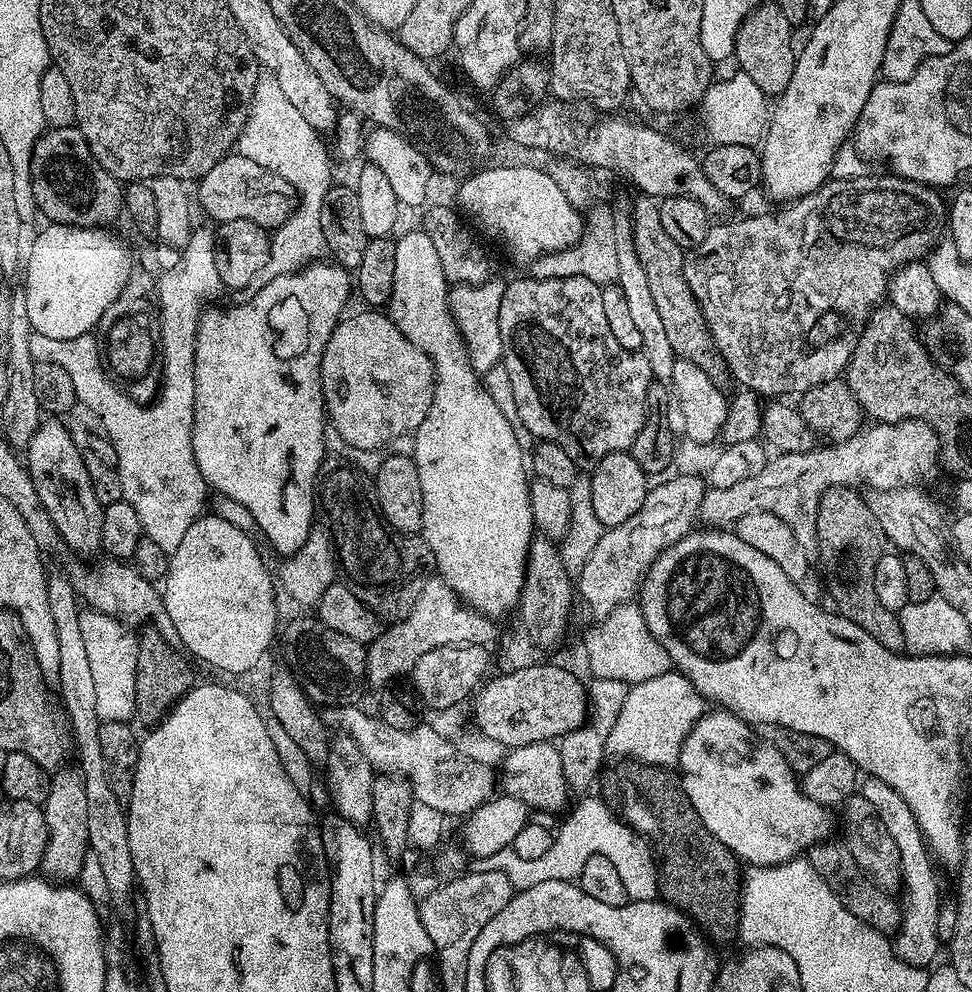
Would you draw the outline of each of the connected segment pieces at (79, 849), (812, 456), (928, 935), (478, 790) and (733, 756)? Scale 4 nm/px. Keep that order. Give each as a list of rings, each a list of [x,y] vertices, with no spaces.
[[[65,766],[51,777],[42,811],[48,827],[48,845],[42,861],[43,875],[56,882],[75,881],[82,870],[84,857],[90,852],[86,828],[86,793],[79,767]]]
[[[900,420],[897,424],[881,424],[879,422],[869,423],[863,430],[856,432],[850,437],[849,440],[841,440],[835,446],[828,446],[832,448],[820,448],[815,450],[809,450],[807,452],[781,452],[773,455],[766,462],[766,466],[762,466],[762,470],[758,470],[758,474],[754,474],[751,478],[745,478],[743,482],[738,482],[734,486],[726,486],[725,488],[714,488],[709,487],[704,493],[702,502],[700,503],[700,510],[698,513],[698,520],[702,523],[701,525],[707,526],[712,530],[724,530],[729,526],[735,525],[738,518],[742,518],[746,514],[755,512],[757,510],[761,512],[773,512],[778,518],[782,518],[782,522],[786,522],[786,526],[790,526],[790,530],[794,530],[794,538],[798,538],[798,546],[802,546],[802,550],[806,553],[812,554],[817,551],[816,546],[816,506],[820,499],[820,495],[824,493],[828,488],[834,488],[837,486],[852,486],[857,482],[855,480],[865,480],[869,485],[867,486],[872,490],[890,490],[891,488],[899,488],[901,486],[912,486],[917,483],[916,480],[919,476],[924,476],[932,467],[937,467],[938,461],[940,460],[940,443],[938,442],[938,434],[934,434],[934,430],[921,420]]]
[[[865,777],[860,793],[872,806],[878,819],[884,823],[898,849],[898,858],[902,864],[902,911],[900,913],[900,929],[894,933],[894,951],[902,961],[915,968],[927,969],[928,963],[940,952],[942,941],[938,934],[938,914],[942,907],[940,888],[936,882],[936,874],[932,870],[933,859],[930,849],[924,843],[917,820],[907,806],[905,800],[892,787],[886,786],[881,779]]]
[[[360,706],[328,708],[322,719],[329,729],[339,730],[358,742],[362,754],[366,754],[373,769],[381,773],[399,774],[412,787],[413,797],[419,803],[443,812],[445,817],[467,817],[478,806],[491,800],[498,788],[498,776],[491,763],[484,763],[464,755],[455,743],[442,737],[427,726],[410,730],[394,730],[386,726],[379,715],[363,712]]]
[[[723,710],[712,711],[709,711],[692,727],[686,742],[682,742],[682,750],[680,751],[680,759],[678,761],[678,769],[680,768],[681,772],[679,772],[678,776],[680,787],[683,788],[690,806],[694,806],[698,818],[702,818],[702,826],[706,826],[706,830],[710,830],[710,834],[714,834],[718,838],[718,842],[726,845],[737,858],[748,866],[767,866],[770,864],[781,864],[787,860],[795,860],[801,854],[807,853],[809,848],[813,848],[820,841],[829,839],[833,835],[832,816],[828,813],[831,811],[825,805],[814,802],[804,796],[801,781],[798,779],[798,776],[792,773],[793,765],[776,749],[775,743],[769,742],[767,744],[762,737],[756,736],[757,729],[744,720],[738,719],[733,712],[725,712]]]

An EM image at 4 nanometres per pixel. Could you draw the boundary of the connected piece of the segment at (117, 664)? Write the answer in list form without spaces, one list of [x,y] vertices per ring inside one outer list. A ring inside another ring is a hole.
[[[95,610],[81,611],[81,626],[87,661],[94,677],[95,701],[101,721],[131,721],[136,715],[136,671],[138,670],[139,639],[131,636],[129,629],[113,616]]]

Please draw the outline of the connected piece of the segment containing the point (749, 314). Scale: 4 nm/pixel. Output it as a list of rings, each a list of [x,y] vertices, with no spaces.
[[[865,174],[862,176],[854,176],[846,180],[838,180],[835,178],[829,179],[818,190],[814,190],[810,195],[804,196],[801,200],[793,200],[787,205],[788,208],[785,212],[776,212],[773,216],[748,216],[745,220],[732,220],[729,224],[716,224],[713,223],[709,227],[706,238],[702,238],[702,242],[698,242],[698,246],[691,249],[685,255],[684,258],[684,277],[686,282],[690,286],[690,290],[694,294],[694,298],[698,302],[698,306],[704,309],[704,321],[708,323],[708,333],[712,336],[712,341],[716,344],[716,350],[720,353],[720,356],[724,359],[728,366],[728,370],[733,381],[737,380],[737,385],[740,388],[748,388],[751,392],[756,393],[761,398],[784,398],[787,397],[787,392],[793,392],[793,394],[799,394],[810,390],[814,386],[824,384],[828,380],[837,379],[847,369],[850,358],[852,357],[852,351],[856,348],[856,343],[860,337],[860,332],[864,328],[864,323],[868,321],[869,316],[872,315],[872,309],[883,305],[888,295],[888,278],[892,275],[896,269],[901,268],[903,264],[909,264],[915,260],[924,260],[928,253],[941,243],[942,237],[946,232],[946,200],[943,200],[941,193],[937,189],[929,188],[926,184],[919,184],[913,180],[907,180],[901,176],[895,174],[887,174],[888,176],[871,176],[871,174]]]

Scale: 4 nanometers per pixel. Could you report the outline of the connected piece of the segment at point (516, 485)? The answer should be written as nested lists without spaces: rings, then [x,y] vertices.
[[[408,232],[396,240],[394,290],[386,312],[397,330],[431,358],[434,373],[430,410],[426,418],[422,418],[422,426],[416,428],[410,453],[418,466],[418,482],[422,482],[422,539],[432,552],[439,579],[454,590],[457,598],[477,612],[501,618],[519,605],[528,551],[534,539],[530,476],[526,471],[526,452],[518,446],[514,428],[506,422],[506,414],[498,410],[481,377],[472,369],[463,336],[448,305],[449,289],[446,274],[442,274],[438,249],[430,242],[427,232]]]

